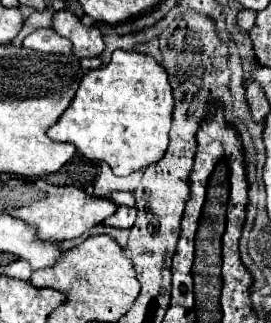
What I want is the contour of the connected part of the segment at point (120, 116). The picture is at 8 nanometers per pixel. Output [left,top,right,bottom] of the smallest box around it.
[48,51,172,175]

